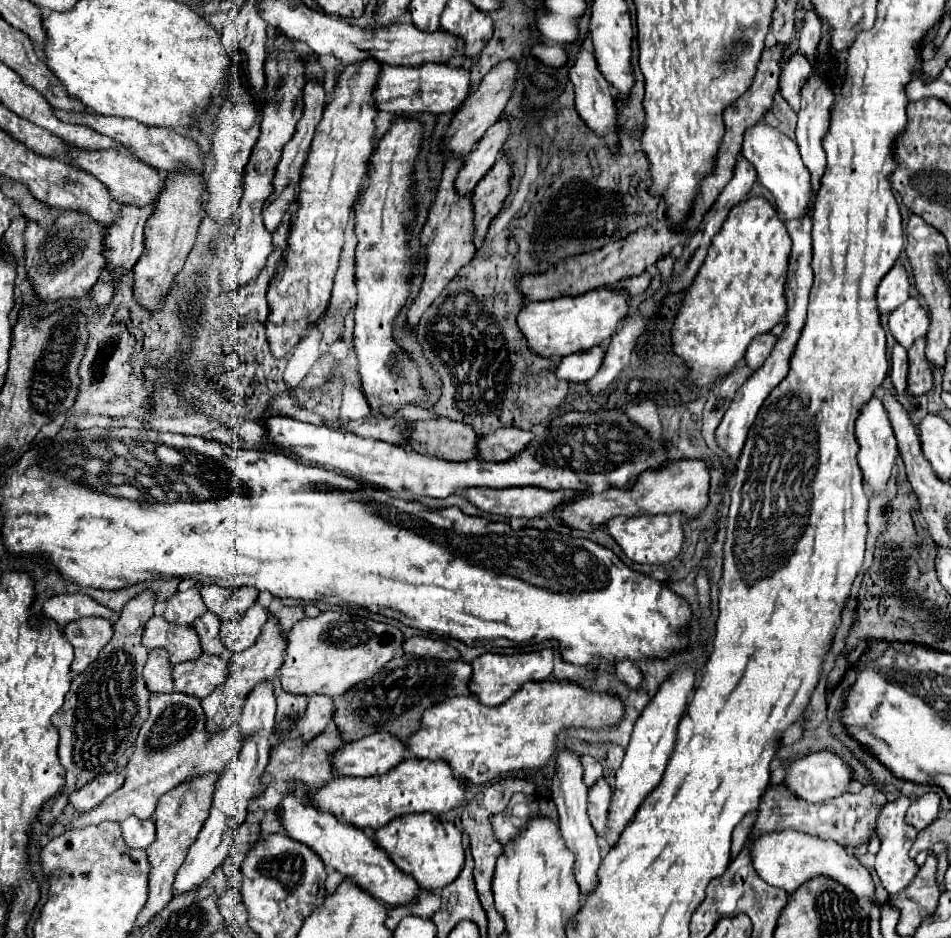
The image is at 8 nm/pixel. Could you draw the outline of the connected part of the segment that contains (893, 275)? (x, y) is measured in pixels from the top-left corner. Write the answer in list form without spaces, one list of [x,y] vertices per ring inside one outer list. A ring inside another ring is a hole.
[[[894,264],[892,270],[882,278],[876,290],[876,302],[878,302],[878,314],[890,314],[894,312],[904,300],[908,300],[908,274],[900,264]]]

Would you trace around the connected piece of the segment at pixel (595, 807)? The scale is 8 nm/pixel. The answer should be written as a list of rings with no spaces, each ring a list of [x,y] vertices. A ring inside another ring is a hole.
[[[598,778],[596,784],[590,788],[588,792],[588,816],[590,816],[590,824],[592,828],[600,834],[606,830],[606,816],[608,816],[608,806],[610,806],[610,786],[606,782],[606,778]]]

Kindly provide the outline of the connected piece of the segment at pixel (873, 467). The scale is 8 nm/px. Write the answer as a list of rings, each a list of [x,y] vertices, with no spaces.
[[[872,398],[864,404],[864,408],[860,408],[860,416],[856,418],[856,440],[858,440],[858,464],[862,468],[864,480],[868,484],[870,490],[880,492],[886,488],[886,482],[890,478],[890,472],[894,468],[896,456],[898,456],[898,446],[896,446],[896,438],[888,420],[886,410],[882,408],[882,400],[880,398]]]

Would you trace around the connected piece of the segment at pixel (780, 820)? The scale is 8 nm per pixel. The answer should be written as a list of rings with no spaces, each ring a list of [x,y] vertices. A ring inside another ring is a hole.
[[[872,784],[864,786],[862,792],[858,794],[842,794],[834,800],[830,800],[828,804],[808,804],[800,798],[794,798],[792,794],[786,792],[784,786],[772,786],[758,808],[758,820],[752,828],[752,832],[760,834],[760,832],[774,832],[774,830],[800,830],[806,834],[814,834],[818,838],[824,840],[836,840],[838,844],[842,844],[844,848],[856,848],[862,842],[868,840],[868,836],[874,832],[876,828],[876,818],[880,814],[880,806],[886,804],[886,796]],[[772,806],[780,806],[780,812],[776,814],[772,810]]]

